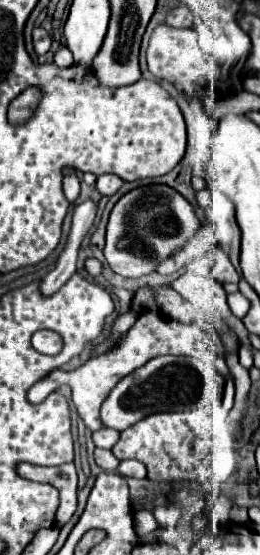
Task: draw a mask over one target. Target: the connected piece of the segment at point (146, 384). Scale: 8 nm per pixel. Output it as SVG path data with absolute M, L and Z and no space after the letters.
M155 357L147 361L143 367L135 369L127 377L123 377L101 407L101 421L105 427L123 431L129 425L141 421L151 413L161 411L185 411L205 407L211 401L219 401L223 397L223 375L215 369L213 361L191 359L191 357Z

